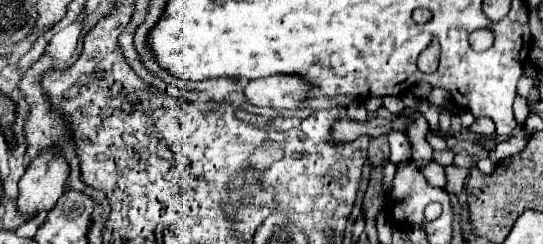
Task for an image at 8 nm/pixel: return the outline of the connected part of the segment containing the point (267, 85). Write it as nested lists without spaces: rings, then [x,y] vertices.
[[[277,75],[269,79],[257,79],[245,85],[245,99],[249,105],[257,107],[273,107],[295,109],[307,99],[309,83],[301,83],[301,79],[293,79],[293,75]]]

